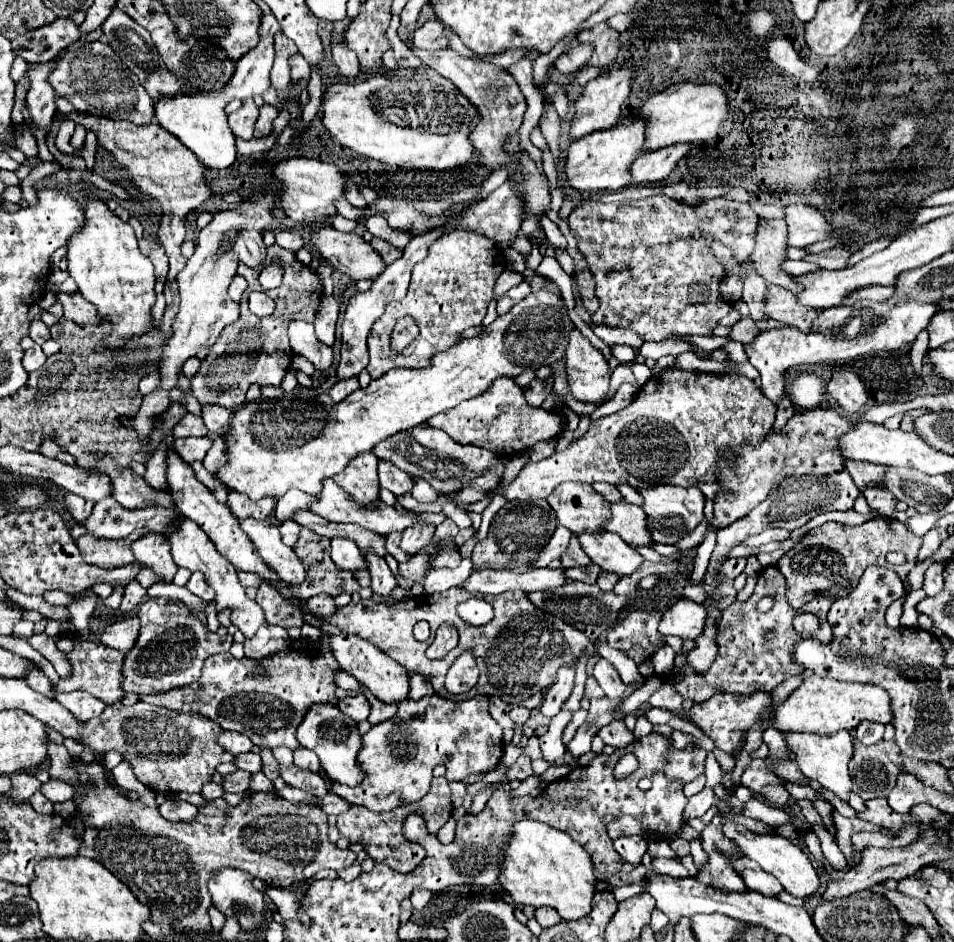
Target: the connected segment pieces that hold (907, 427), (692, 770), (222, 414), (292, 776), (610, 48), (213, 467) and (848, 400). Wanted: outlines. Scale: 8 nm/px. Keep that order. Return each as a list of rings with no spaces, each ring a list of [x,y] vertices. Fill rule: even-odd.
[[[915,409],[915,411],[907,411],[901,419],[901,431],[913,431],[913,423],[919,415],[925,415],[929,413],[929,409]]]
[[[671,745],[671,755],[665,767],[667,779],[681,781],[683,785],[691,783],[697,775],[705,773],[705,757],[707,751],[701,747],[695,747],[693,751],[681,751]]]
[[[203,405],[201,407],[201,413],[203,413],[203,423],[205,427],[211,431],[211,433],[217,433],[221,431],[223,427],[229,425],[229,417],[231,417],[231,409],[225,409],[225,407],[219,407],[219,405]]]
[[[279,765],[279,777],[287,785],[303,789],[309,795],[315,795],[315,797],[323,797],[323,795],[329,793],[329,783],[327,783],[327,779],[323,775],[307,771],[307,769],[299,769],[295,765],[289,765],[289,767],[287,765]]]
[[[599,23],[597,27],[579,33],[577,43],[591,43],[595,47],[593,57],[587,61],[589,67],[609,67],[619,53],[619,33],[609,29],[607,23]]]
[[[217,437],[215,441],[213,441],[213,447],[209,449],[209,453],[207,453],[207,457],[203,459],[203,463],[205,463],[205,467],[211,471],[211,473],[215,473],[223,463],[225,463],[225,457],[227,457],[227,447],[225,447],[225,439],[221,439],[221,437]]]
[[[839,369],[833,373],[833,377],[827,385],[827,393],[837,401],[837,405],[847,415],[857,413],[867,403],[867,391],[865,391],[861,379],[847,369]]]

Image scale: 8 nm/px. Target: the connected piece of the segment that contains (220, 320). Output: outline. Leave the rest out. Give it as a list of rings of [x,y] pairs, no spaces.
[[[255,193],[251,195],[241,207],[233,211],[221,211],[215,213],[213,221],[201,229],[197,247],[193,257],[187,261],[185,269],[177,275],[177,285],[179,285],[179,313],[173,323],[173,335],[171,339],[165,341],[163,345],[163,355],[159,359],[159,377],[161,385],[153,393],[143,397],[143,403],[133,419],[133,429],[137,431],[139,439],[143,445],[147,445],[147,439],[151,437],[151,427],[155,427],[157,415],[167,411],[171,407],[169,391],[177,387],[177,379],[181,373],[181,367],[185,365],[187,359],[197,357],[201,349],[209,349],[219,333],[237,321],[239,317],[239,305],[229,305],[229,295],[227,287],[231,279],[237,273],[237,265],[243,261],[249,267],[257,267],[265,259],[265,243],[263,243],[263,231],[269,229],[273,215],[271,207],[277,203],[275,193]]]

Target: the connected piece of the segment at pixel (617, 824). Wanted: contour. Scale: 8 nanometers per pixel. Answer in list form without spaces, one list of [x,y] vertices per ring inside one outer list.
[[[630,815],[623,816],[607,824],[607,832],[612,840],[621,836],[641,835],[640,829],[640,822]]]

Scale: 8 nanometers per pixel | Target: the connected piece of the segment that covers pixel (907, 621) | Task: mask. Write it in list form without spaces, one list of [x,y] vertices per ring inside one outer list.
[[[918,589],[911,592],[903,605],[903,614],[900,619],[900,624],[902,627],[915,628],[918,624],[918,613],[916,611],[916,606],[919,601],[926,597],[924,590]]]

